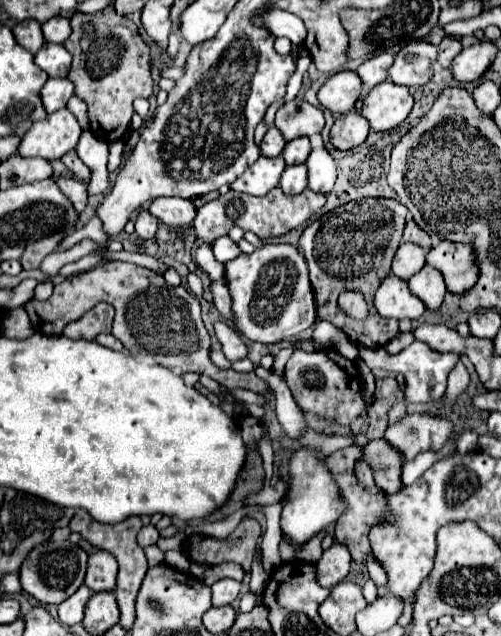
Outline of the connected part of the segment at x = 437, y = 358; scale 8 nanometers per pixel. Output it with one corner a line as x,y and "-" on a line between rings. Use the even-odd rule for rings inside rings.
413,341
409,347
399,351
397,355
389,355
384,347
359,347
359,357
371,367
371,369
382,368
393,373
405,375
405,397
401,403
397,403
389,412
388,423
393,424
406,415
406,407
410,403
427,403
433,399
439,399
447,389
447,373
455,367
459,355
455,353
439,353
433,351
423,341

